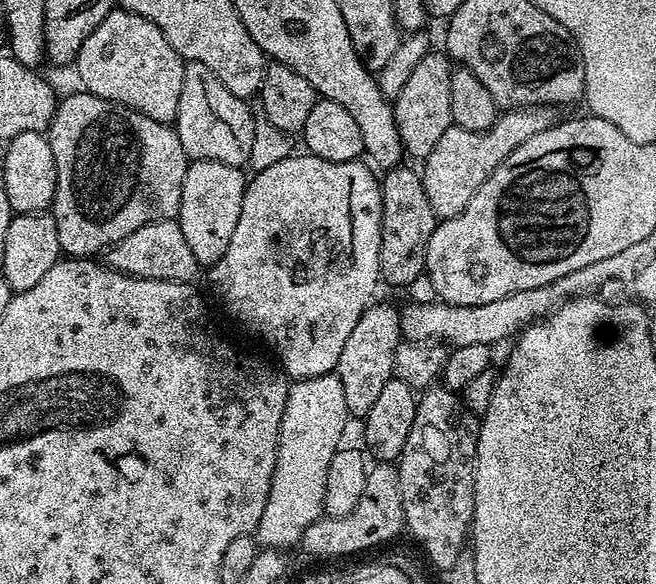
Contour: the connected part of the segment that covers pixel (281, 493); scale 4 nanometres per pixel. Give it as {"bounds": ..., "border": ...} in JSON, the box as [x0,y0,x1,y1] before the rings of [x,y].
{"bounds":[254,374,350,550],"border":[[[336,374],[315,376],[309,380],[297,380],[288,389],[286,410],[282,414],[280,427],[280,445],[276,455],[274,474],[270,482],[270,494],[266,498],[266,510],[262,510],[262,518],[254,533],[257,541],[265,549],[288,550],[291,544],[299,545],[300,536],[314,521],[325,515],[323,496],[326,494],[326,476],[330,460],[341,447],[340,439],[344,436],[344,427],[350,422],[346,408],[342,382]]]}

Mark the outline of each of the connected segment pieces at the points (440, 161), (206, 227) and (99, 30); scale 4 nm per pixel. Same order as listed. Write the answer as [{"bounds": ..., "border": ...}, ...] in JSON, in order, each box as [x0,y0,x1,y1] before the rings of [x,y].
[{"bounds":[422,106,557,220],"border":[[[552,106],[513,108],[501,111],[485,132],[471,132],[455,126],[448,128],[446,134],[438,138],[434,150],[430,150],[430,154],[422,160],[426,198],[430,200],[436,217],[449,220],[462,214],[462,210],[466,210],[466,202],[474,198],[478,186],[482,186],[482,182],[490,178],[490,174],[507,156],[514,154],[514,150],[518,150],[518,146],[522,146],[526,138],[534,138],[534,134],[557,123],[556,112],[557,109]]]},{"bounds":[178,160,246,266],"border":[[[192,160],[186,170],[186,178],[182,178],[182,202],[178,223],[190,251],[194,254],[197,265],[211,266],[217,264],[226,254],[226,246],[230,246],[230,237],[238,226],[238,214],[242,214],[242,198],[246,187],[246,176],[240,168],[230,166],[226,162],[213,160]]]},{"bounds":[74,10,185,125],"border":[[[113,10],[76,51],[74,69],[83,91],[171,125],[178,114],[178,98],[182,98],[185,63],[154,22],[133,12]]]}]

